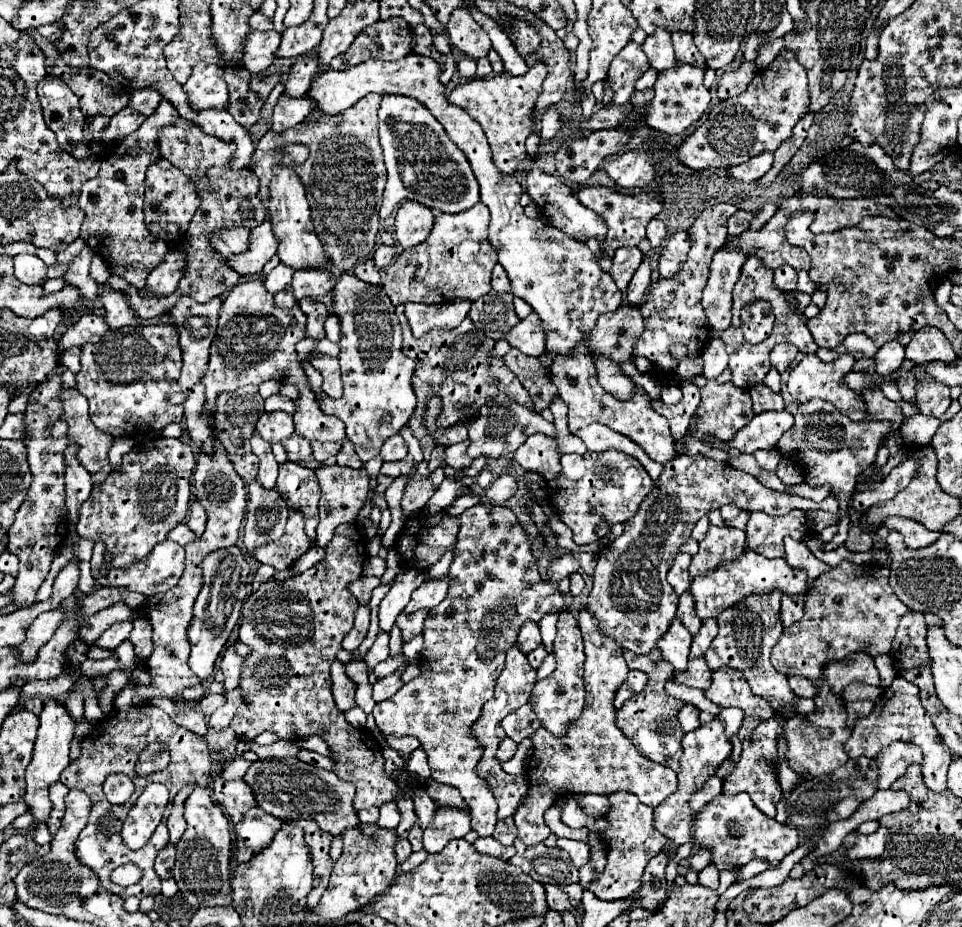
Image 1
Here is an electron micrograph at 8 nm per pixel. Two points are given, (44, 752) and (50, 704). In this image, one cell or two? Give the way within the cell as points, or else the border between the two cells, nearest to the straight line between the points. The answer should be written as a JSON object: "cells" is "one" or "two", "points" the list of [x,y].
{"cells":"one","points":[[49,728]]}

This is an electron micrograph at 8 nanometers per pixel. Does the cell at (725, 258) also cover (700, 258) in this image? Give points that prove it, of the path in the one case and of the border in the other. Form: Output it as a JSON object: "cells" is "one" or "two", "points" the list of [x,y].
{"cells":"two","points":[[706,313],[701,301],[703,289],[709,279],[710,264],[717,249],[720,249],[722,244],[727,243]]}

